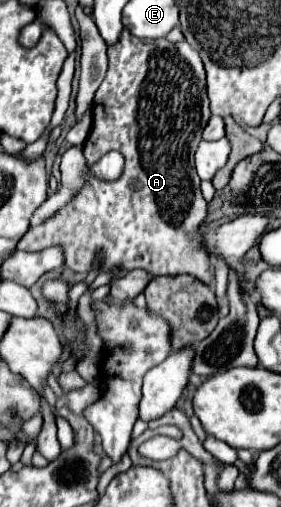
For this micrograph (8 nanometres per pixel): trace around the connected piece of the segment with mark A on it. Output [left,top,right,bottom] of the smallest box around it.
[17,29,213,283]

